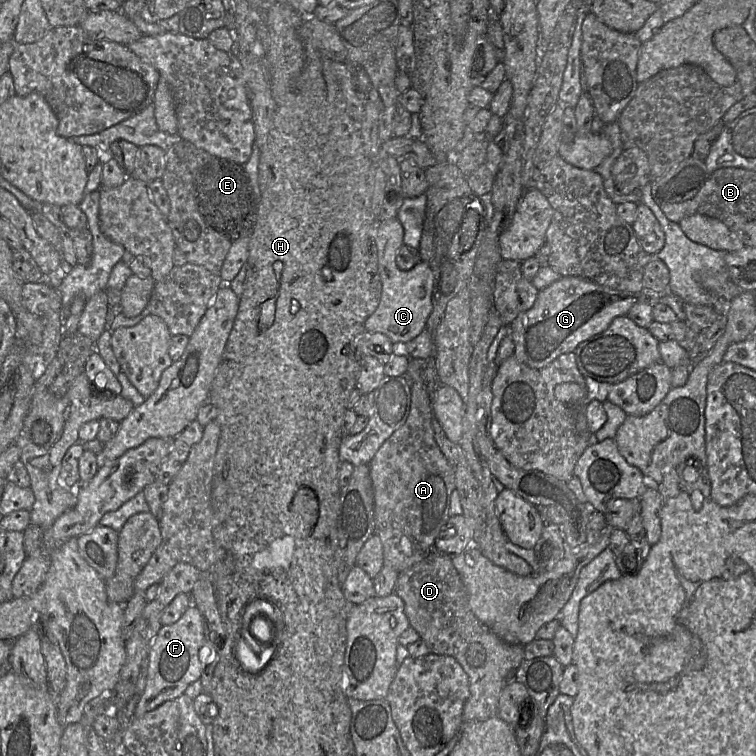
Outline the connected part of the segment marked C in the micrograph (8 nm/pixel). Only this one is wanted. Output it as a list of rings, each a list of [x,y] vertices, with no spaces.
[[[395,218],[376,222],[373,242],[377,252],[381,280],[381,295],[375,311],[364,322],[366,332],[387,336],[394,345],[404,345],[416,338],[426,328],[432,308],[434,275],[427,263],[417,262],[410,270],[400,270],[395,262],[396,254],[403,245],[404,229]]]

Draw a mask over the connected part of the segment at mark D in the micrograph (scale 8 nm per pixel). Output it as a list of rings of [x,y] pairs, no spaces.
[[[433,551],[420,562],[398,573],[393,593],[403,601],[409,626],[418,633],[429,649],[429,653],[454,658],[468,676],[469,697],[463,707],[463,721],[485,721],[497,716],[501,692],[507,683],[515,680],[515,672],[525,660],[524,647],[504,642],[477,620],[469,607],[466,588],[452,564],[452,558]]]

